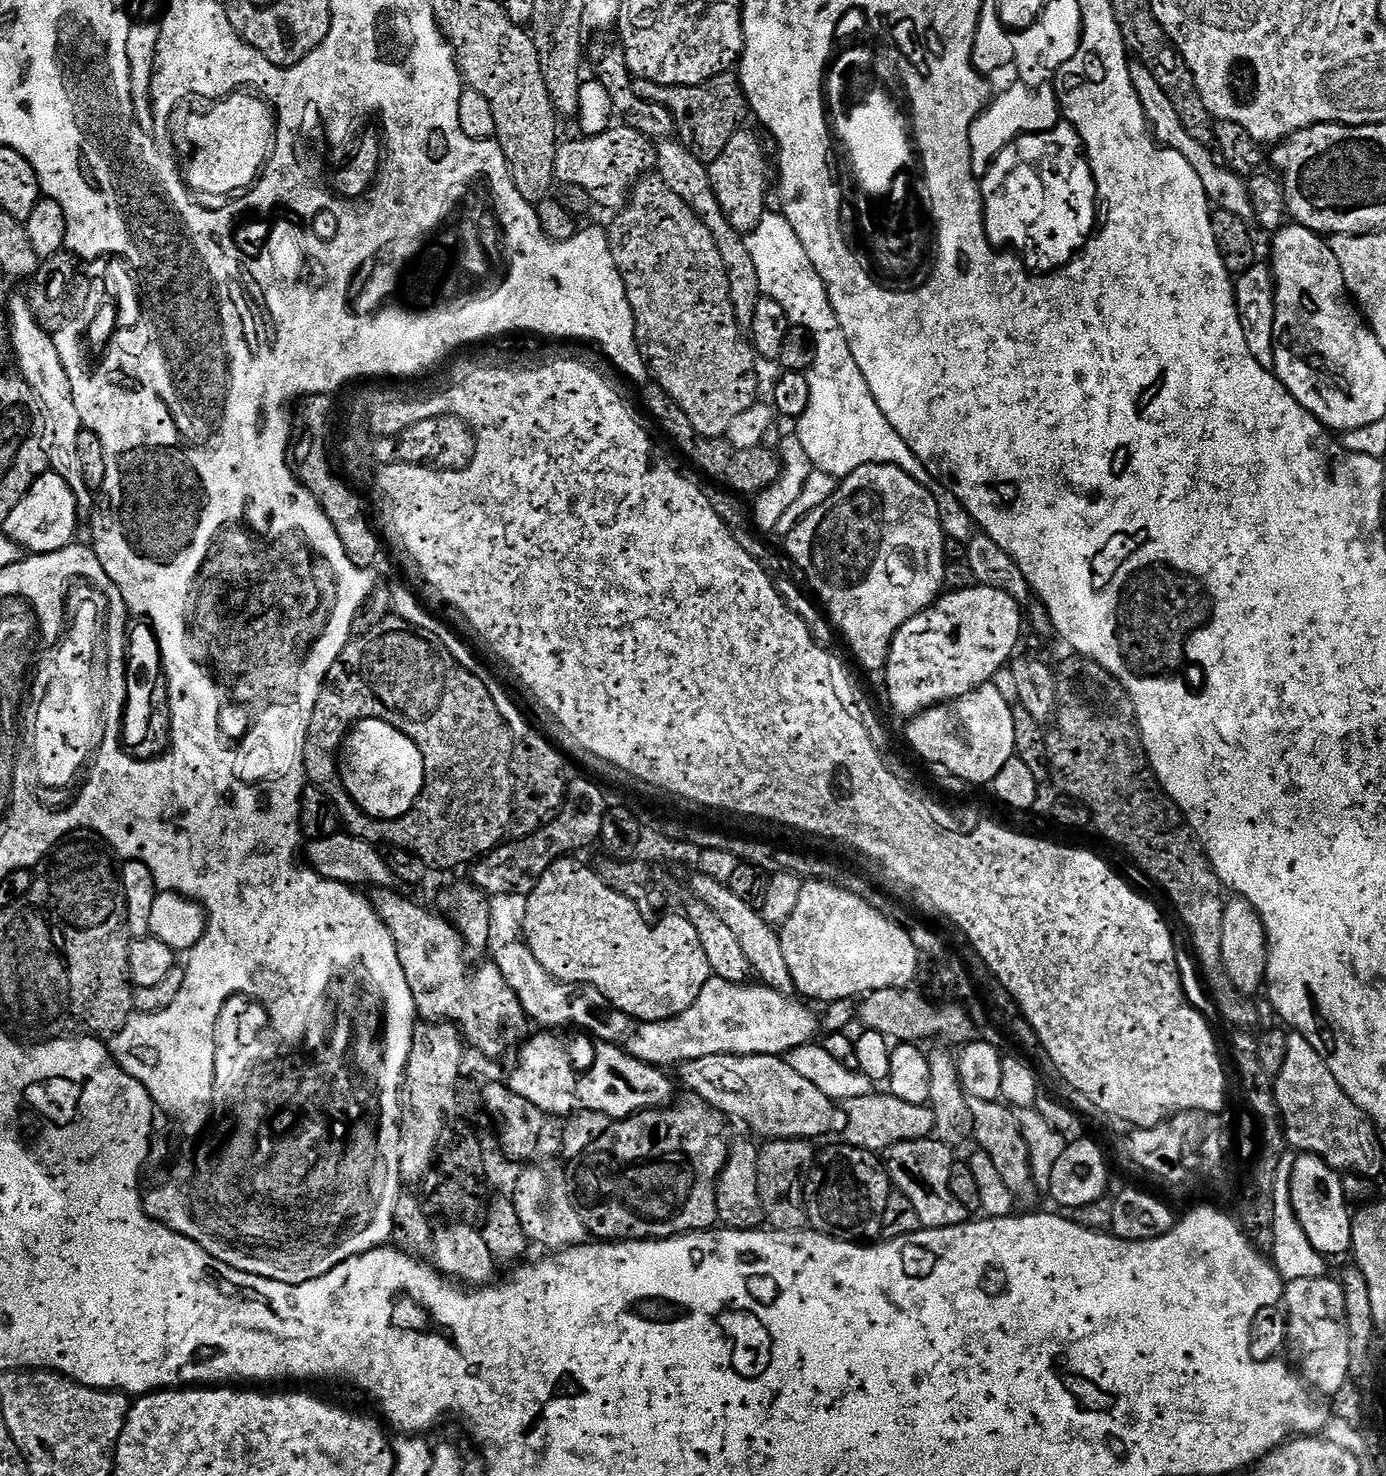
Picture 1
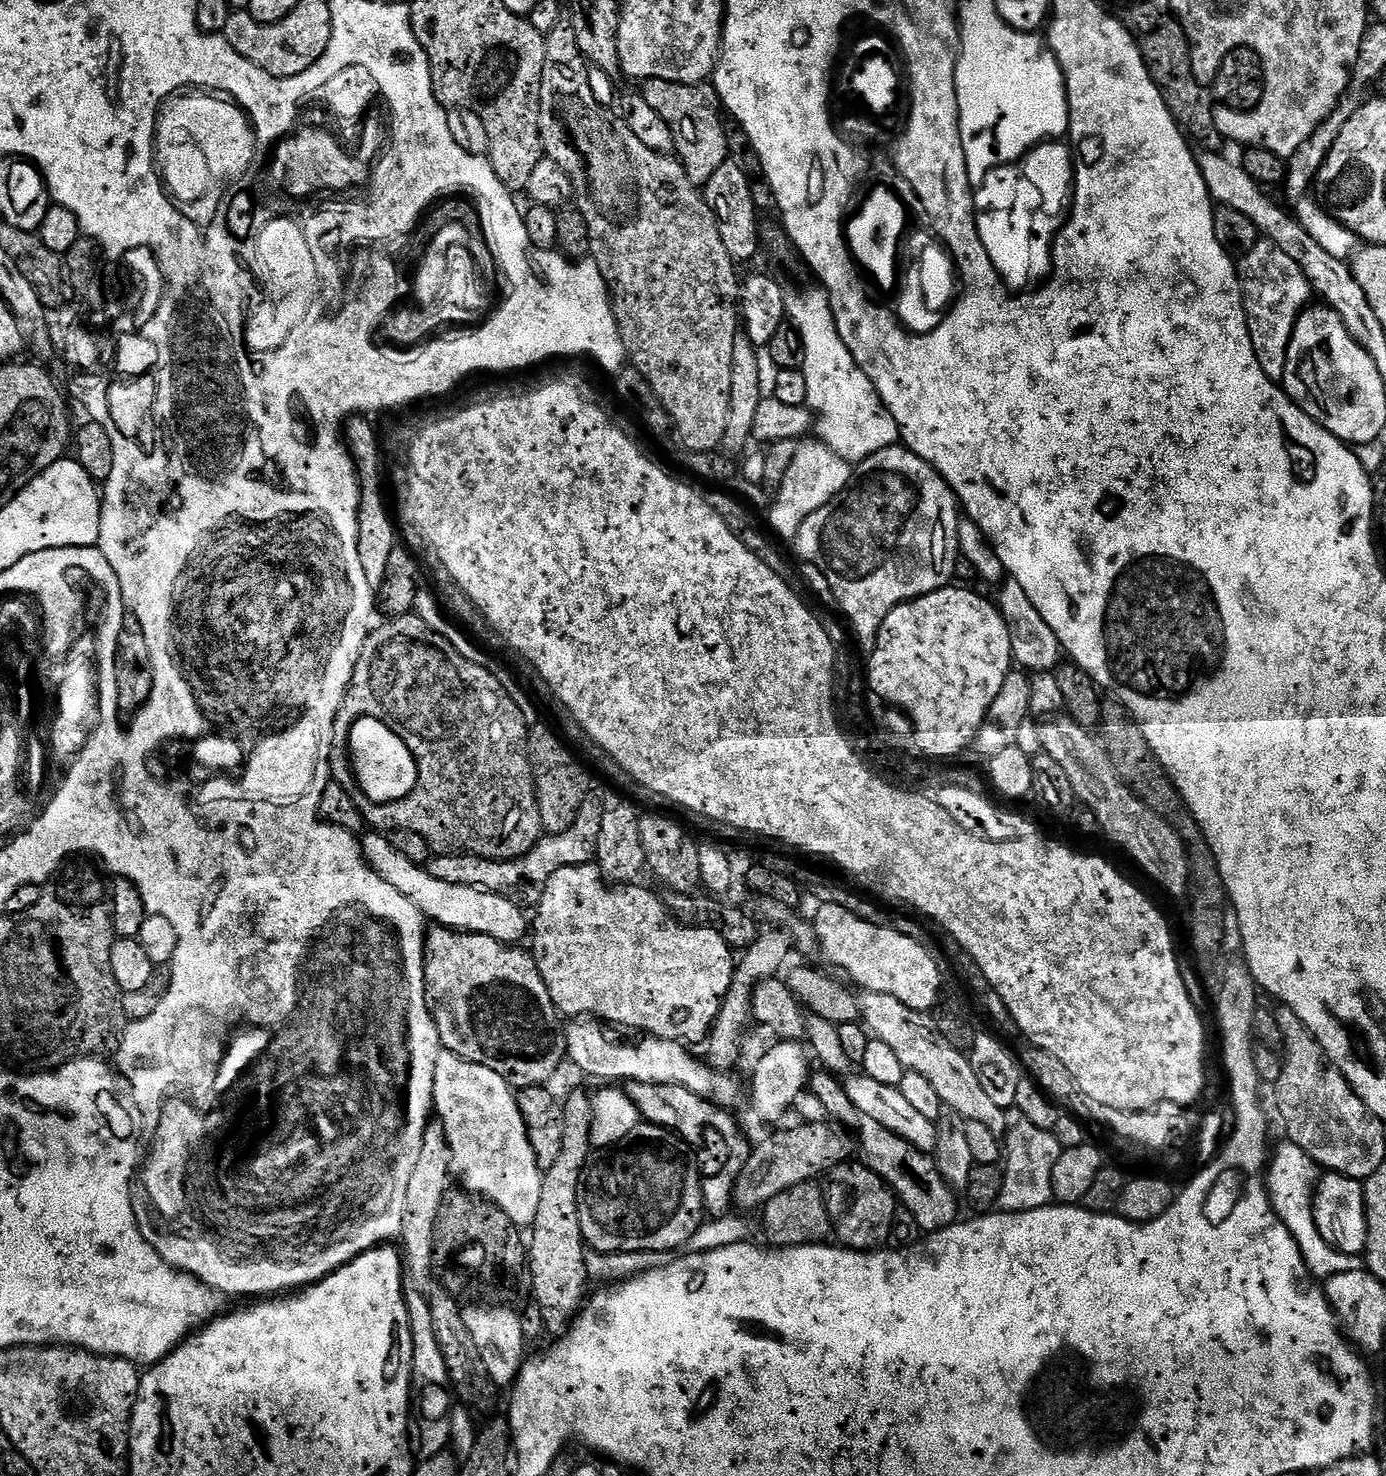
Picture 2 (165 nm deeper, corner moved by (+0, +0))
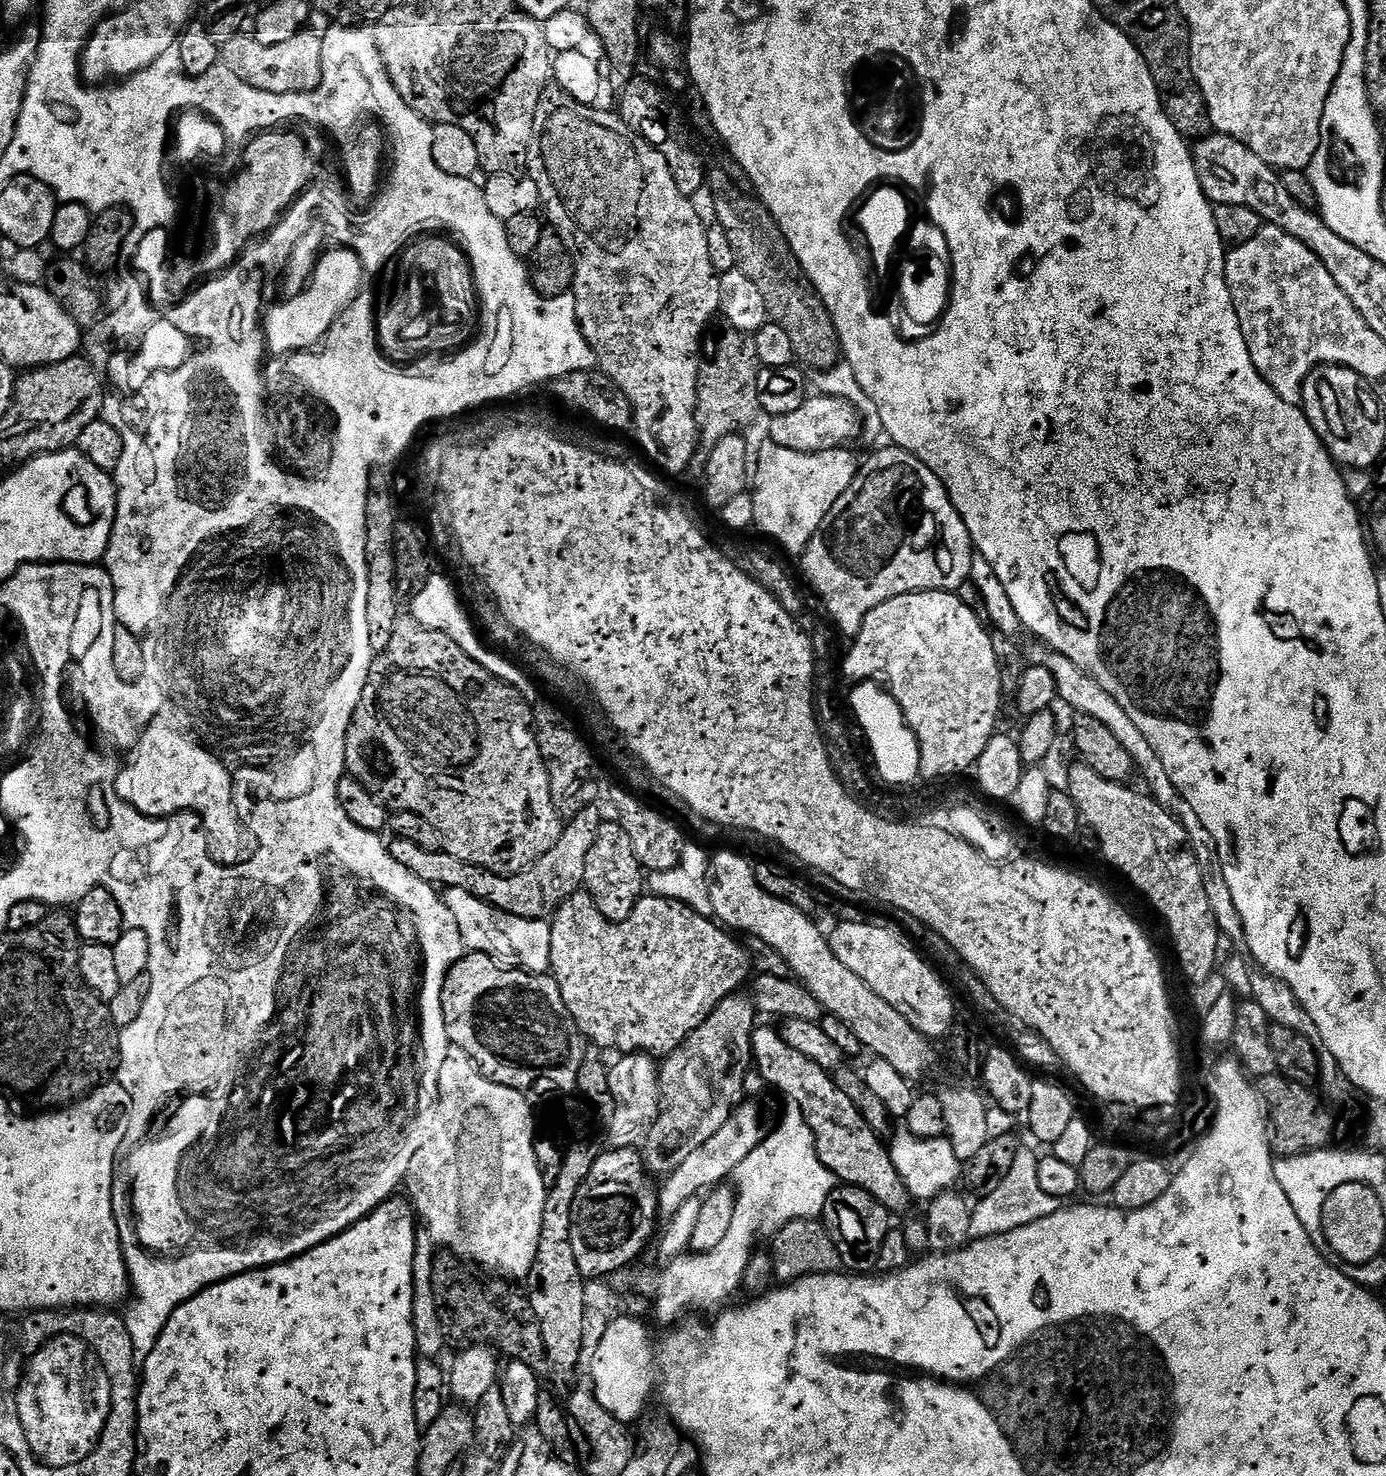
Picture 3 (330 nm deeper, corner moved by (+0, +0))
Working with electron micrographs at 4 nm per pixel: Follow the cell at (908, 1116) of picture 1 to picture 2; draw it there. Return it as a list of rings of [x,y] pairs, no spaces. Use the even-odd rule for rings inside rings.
[[[827,1123],[800,1124],[797,1128],[788,1128],[785,1132],[776,1132],[773,1136],[766,1137],[757,1148],[755,1145],[748,1153],[746,1166],[742,1166],[742,1174],[738,1174],[732,1195],[735,1207],[759,1209],[770,1198],[799,1184],[815,1181],[840,1164],[851,1161],[854,1156],[853,1137],[851,1140],[848,1137],[851,1135],[843,1127]]]

